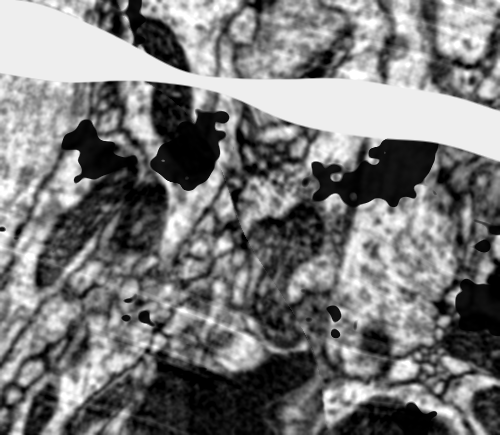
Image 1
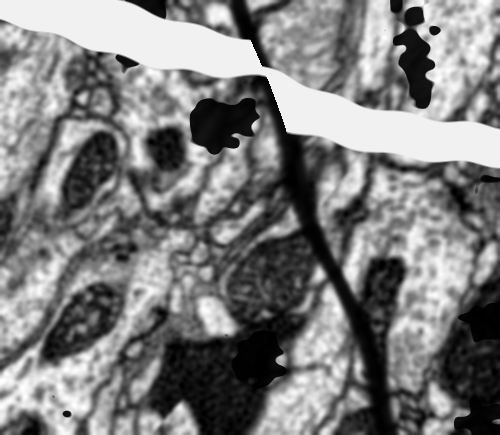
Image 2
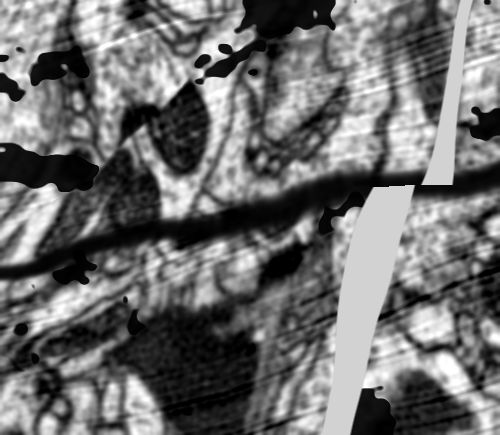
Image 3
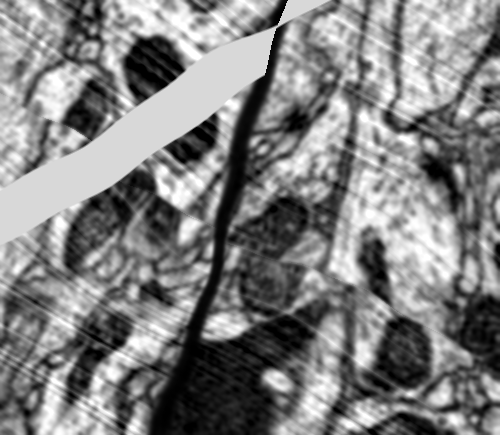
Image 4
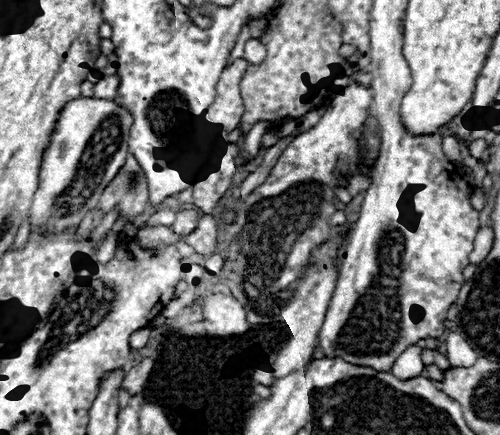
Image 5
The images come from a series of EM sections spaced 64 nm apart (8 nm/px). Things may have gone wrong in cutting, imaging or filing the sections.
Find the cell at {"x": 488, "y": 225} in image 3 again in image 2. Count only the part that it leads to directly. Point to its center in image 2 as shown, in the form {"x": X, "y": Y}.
{"x": 489, "y": 257}

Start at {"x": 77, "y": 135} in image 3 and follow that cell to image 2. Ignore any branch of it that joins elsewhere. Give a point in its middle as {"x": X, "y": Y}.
{"x": 103, "y": 97}

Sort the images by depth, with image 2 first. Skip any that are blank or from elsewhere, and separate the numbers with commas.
2, 5, 4, 1, 3

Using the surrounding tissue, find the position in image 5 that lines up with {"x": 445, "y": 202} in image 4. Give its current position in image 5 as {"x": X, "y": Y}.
{"x": 465, "y": 195}

